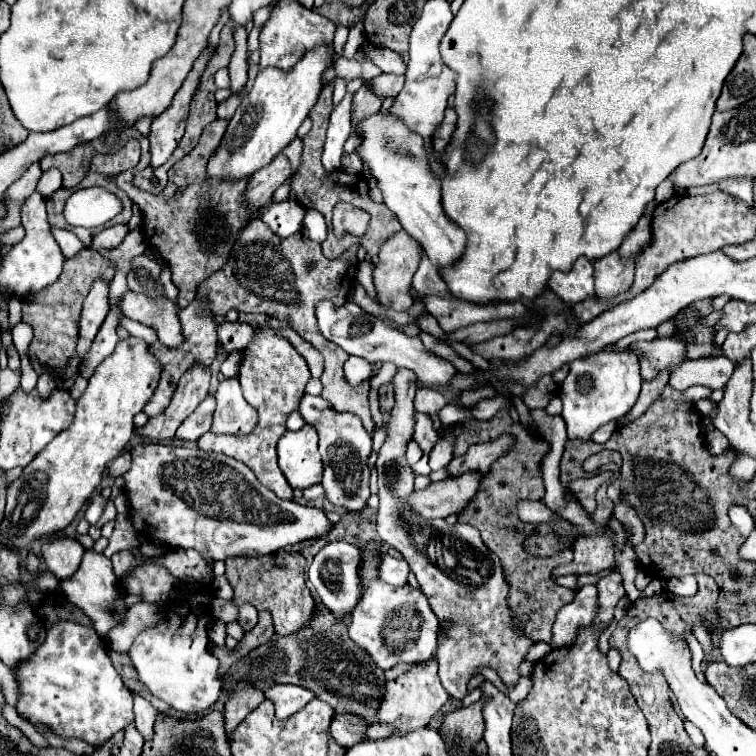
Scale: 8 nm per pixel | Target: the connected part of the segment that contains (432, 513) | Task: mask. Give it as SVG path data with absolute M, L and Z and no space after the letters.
M466 472L458 478L446 478L430 484L424 490L410 494L410 510L420 518L446 518L458 514L476 494L482 474Z

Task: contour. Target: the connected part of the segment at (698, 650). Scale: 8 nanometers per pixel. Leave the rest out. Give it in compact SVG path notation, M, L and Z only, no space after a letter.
M687 634L686 635L686 643L688 644L691 653L692 653L692 667L696 672L696 676L701 682L706 682L704 672L702 670L702 660L704 657L704 651L701 644L696 640L694 635Z

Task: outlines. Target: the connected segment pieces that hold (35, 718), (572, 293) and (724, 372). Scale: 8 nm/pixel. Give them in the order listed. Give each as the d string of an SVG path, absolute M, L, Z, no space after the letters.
M76 622L48 626L44 644L14 670L14 678L20 684L16 712L32 726L48 728L64 740L80 738L100 746L134 722L132 694L114 670L104 640L90 626Z
M578 258L570 272L554 272L548 288L566 304L576 304L594 294L594 268L588 258Z
M726 356L688 360L684 362L684 366L676 366L676 370L672 370L668 384L680 392L694 384L702 384L712 390L722 390L728 378L732 376L732 368L734 364Z

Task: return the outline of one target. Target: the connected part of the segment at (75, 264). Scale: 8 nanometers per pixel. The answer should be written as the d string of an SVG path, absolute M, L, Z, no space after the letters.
M84 248L76 258L64 262L64 270L60 278L52 284L40 290L40 294L32 294L22 300L22 322L30 324L34 328L34 340L30 344L30 354L36 354L42 366L50 368L62 368L68 364L70 358L76 356L76 342L78 342L78 320L82 302L96 278L104 278L110 282L114 276L114 264L106 258L102 258L98 252L90 252Z

